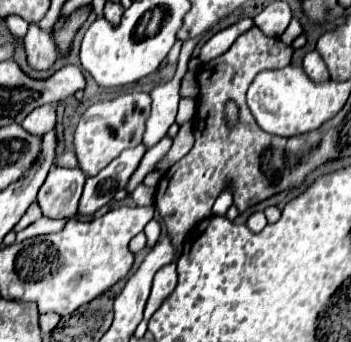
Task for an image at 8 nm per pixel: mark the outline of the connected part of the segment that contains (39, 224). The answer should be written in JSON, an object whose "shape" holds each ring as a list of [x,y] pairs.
{"shape":[[[40,217],[36,223],[32,223],[30,227],[22,229],[20,233],[16,233],[16,243],[24,241],[24,239],[30,239],[30,237],[40,237],[40,235],[48,235],[48,233],[56,233],[64,227],[66,219],[44,219]]]}

